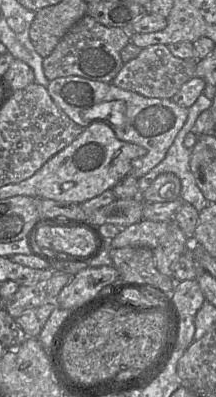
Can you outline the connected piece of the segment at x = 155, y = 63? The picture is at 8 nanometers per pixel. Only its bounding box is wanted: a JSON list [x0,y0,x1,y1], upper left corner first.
[111,45,197,100]

